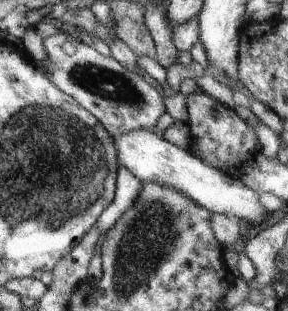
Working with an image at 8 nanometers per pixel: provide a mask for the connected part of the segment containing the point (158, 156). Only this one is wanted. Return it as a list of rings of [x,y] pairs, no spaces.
[[[145,129],[127,133],[116,137],[115,142],[119,148],[122,166],[140,178],[142,183],[156,182],[164,187],[178,190],[212,213],[237,217],[248,224],[249,222],[262,224],[270,215],[270,212],[262,206],[258,198],[259,193],[245,186],[239,176],[209,166],[198,156],[175,146],[153,131]]]

